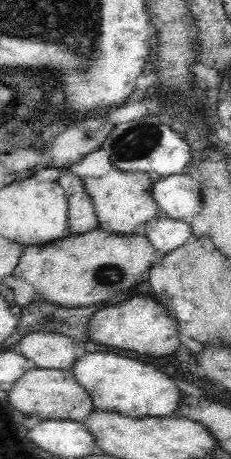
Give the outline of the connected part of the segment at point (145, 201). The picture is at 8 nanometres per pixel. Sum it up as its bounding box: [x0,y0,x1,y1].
[83,167,161,234]

